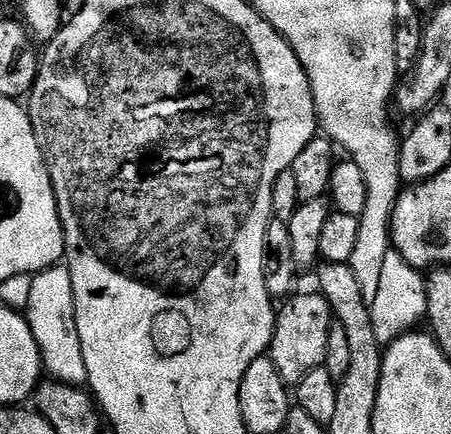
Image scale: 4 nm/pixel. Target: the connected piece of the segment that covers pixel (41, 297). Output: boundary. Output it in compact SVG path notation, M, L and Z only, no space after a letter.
M66 264L52 265L34 274L25 316L33 331L33 339L37 339L46 376L63 385L86 386L85 355L81 351L81 335L77 335L73 279Z

